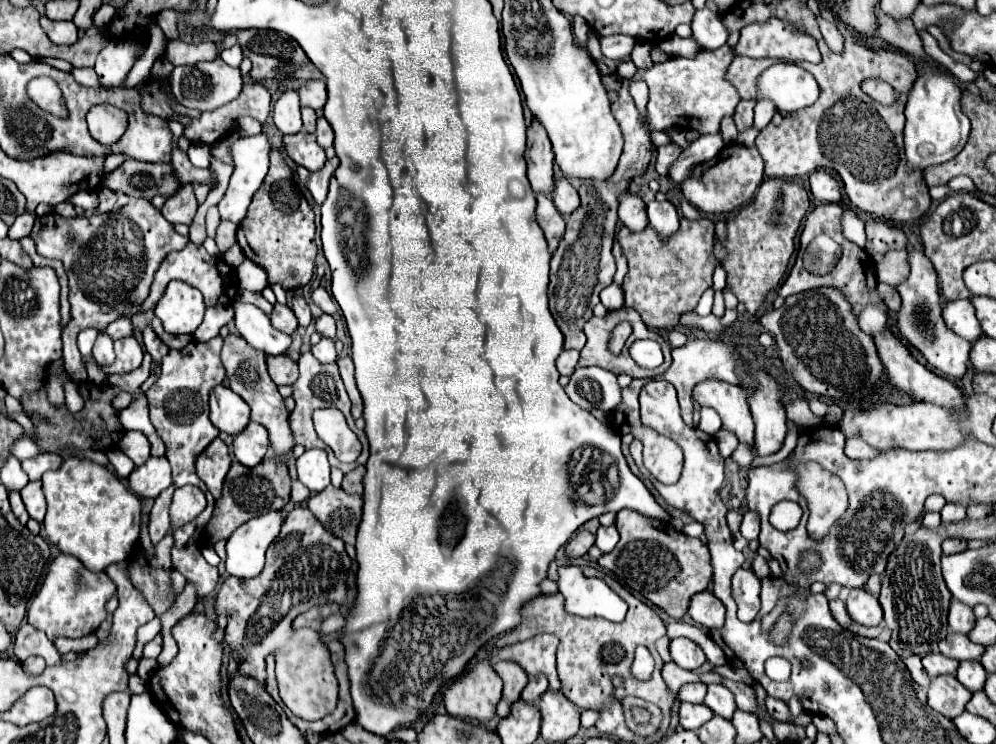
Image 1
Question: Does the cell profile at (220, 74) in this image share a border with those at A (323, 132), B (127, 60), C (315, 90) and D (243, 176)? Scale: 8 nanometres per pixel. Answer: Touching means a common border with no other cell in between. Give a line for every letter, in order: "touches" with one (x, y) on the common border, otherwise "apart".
A: apart
B: apart
C: apart
D: apart

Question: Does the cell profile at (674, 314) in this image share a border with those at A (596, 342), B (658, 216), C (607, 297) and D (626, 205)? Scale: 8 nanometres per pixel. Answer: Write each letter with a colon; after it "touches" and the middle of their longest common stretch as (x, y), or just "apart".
A: touches (642, 319)
B: touches (666, 238)
C: touches (622, 295)
D: touches (635, 231)

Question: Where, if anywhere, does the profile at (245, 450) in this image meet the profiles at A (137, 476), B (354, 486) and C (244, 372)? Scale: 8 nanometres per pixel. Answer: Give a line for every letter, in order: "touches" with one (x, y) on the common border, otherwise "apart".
A: apart
B: apart
C: touches (265, 429)

